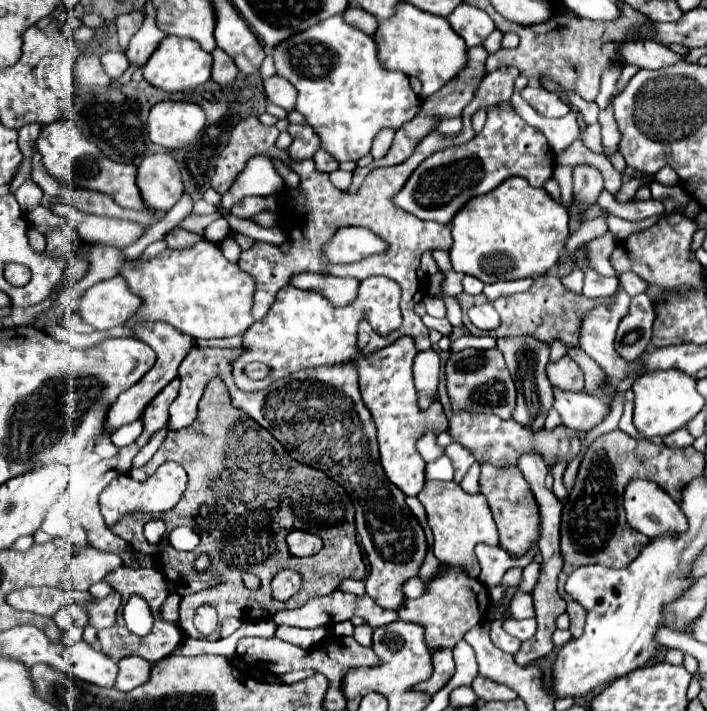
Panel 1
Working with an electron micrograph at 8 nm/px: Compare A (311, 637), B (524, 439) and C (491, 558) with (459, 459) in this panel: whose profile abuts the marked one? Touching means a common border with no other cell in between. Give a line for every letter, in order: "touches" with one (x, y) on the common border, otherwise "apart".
A: apart
B: touches (466, 448)
C: apart

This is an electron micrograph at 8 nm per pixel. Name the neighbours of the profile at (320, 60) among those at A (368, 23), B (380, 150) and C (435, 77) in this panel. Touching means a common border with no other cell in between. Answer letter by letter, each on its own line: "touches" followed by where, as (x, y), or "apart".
A: touches (355, 27)
B: touches (377, 135)
C: touches (382, 64)

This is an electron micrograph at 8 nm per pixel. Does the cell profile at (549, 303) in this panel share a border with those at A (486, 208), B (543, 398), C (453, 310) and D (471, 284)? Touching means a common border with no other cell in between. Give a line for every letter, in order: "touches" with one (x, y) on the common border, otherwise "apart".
A: touches (542, 275)
B: touches (524, 334)
C: touches (461, 311)
D: touches (471, 294)

